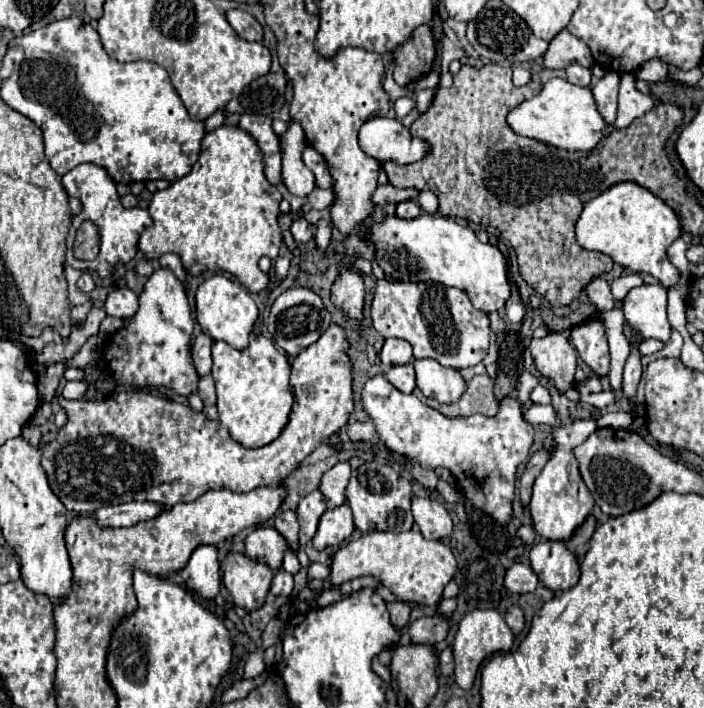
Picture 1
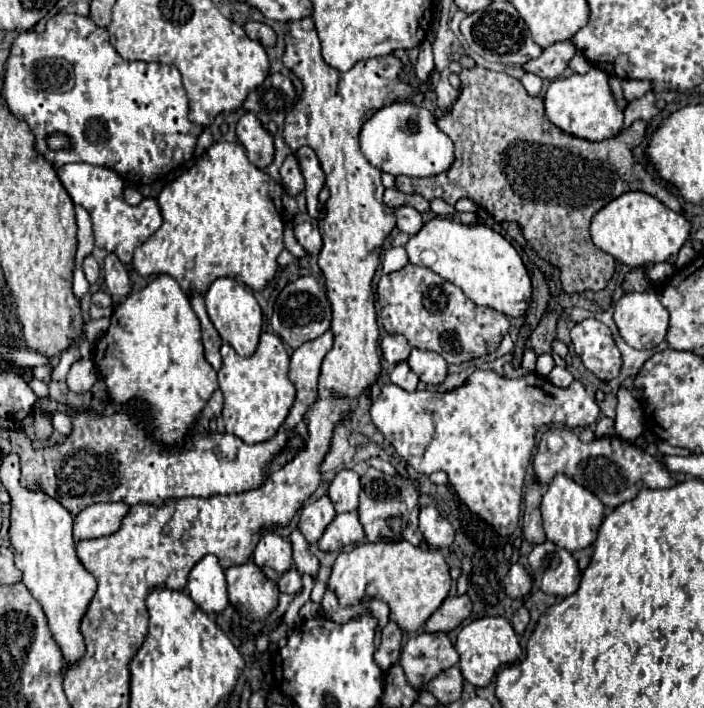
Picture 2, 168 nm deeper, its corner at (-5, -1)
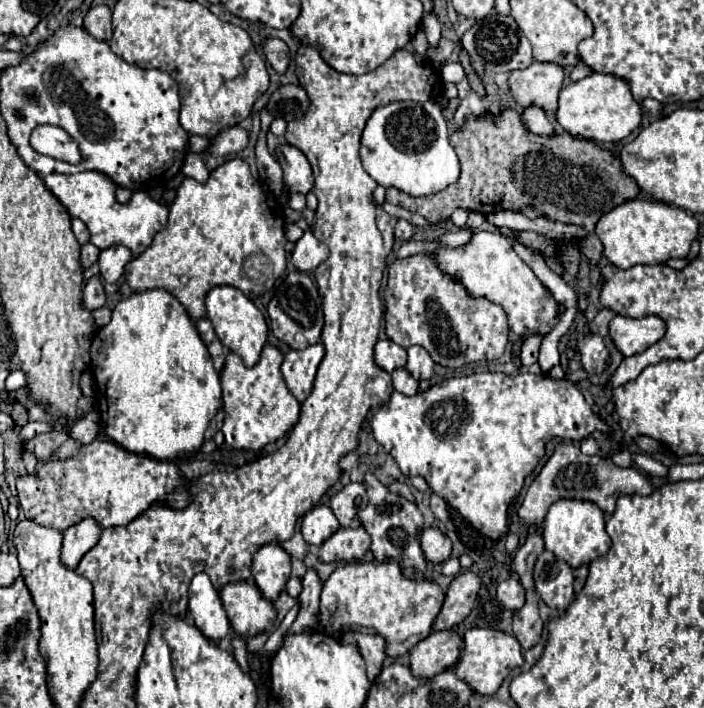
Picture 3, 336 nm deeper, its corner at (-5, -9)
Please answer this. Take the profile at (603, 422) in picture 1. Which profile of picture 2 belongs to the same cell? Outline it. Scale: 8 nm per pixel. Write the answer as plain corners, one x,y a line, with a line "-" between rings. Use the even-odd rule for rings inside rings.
656,291
626,293
614,305
614,321
620,337
636,349
642,349
642,335
650,335
652,347
662,343
668,329
668,311

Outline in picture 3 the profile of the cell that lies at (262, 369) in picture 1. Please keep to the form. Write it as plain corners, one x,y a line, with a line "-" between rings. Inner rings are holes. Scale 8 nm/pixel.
272,345
264,347
260,361
250,369
244,367
244,363
234,353
226,355
226,365
220,375
222,399
226,411
222,433
230,447
258,451
264,445
274,443
276,439
290,433
292,427
296,425
300,417
300,403
284,383
280,371
282,361
284,361
282,351

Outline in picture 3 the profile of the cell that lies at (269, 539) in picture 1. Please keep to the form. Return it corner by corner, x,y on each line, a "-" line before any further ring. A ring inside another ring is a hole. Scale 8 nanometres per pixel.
278,543
260,547
254,555
252,577
256,587
260,587
268,599
276,599
284,589
284,583
290,579
290,555

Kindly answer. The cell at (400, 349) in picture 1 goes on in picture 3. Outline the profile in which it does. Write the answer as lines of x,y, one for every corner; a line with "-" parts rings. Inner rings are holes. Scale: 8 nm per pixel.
384,339
384,341
376,343
374,357
376,357
378,367
382,367
388,373
406,365
406,349
402,349
400,345
396,345
390,339

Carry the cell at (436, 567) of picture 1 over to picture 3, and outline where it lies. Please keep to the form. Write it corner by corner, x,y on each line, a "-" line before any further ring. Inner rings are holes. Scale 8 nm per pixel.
354,561
344,567
338,567
328,581
324,583
322,595
320,595
320,625
326,633
338,633
344,625
362,625
368,629
374,629
378,635
382,635
388,643
388,655
402,655
410,651
416,643
426,639
432,631
432,623
436,615
440,613
444,603
444,591
442,587
432,579
408,579
402,573
400,563
396,561

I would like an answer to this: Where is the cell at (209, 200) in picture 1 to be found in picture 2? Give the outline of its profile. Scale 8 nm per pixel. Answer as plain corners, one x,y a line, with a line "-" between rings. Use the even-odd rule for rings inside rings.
214,143
194,167
186,169
176,181
162,189
158,195
158,205
162,209
162,227
134,251
132,267
138,275
170,275
174,277
186,295
202,293
206,287
196,287
186,279
186,269
194,261
196,271
204,271
206,281
216,277
230,277
246,287
260,291
274,279
278,271
278,255
284,249
282,237
282,187
262,169
252,165
240,143

